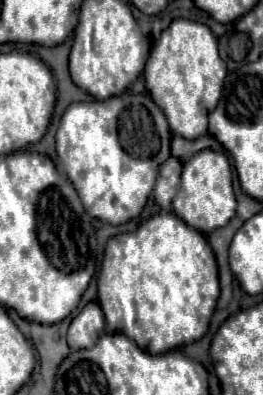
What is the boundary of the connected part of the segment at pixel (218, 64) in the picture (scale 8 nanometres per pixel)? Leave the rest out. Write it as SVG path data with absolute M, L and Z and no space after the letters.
M174 19L152 49L144 77L150 97L166 113L172 133L186 139L196 139L206 133L208 113L216 107L226 79L226 63L220 59L216 37L206 25Z

